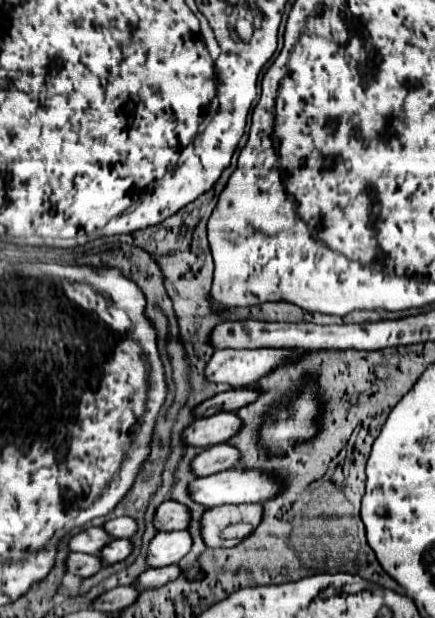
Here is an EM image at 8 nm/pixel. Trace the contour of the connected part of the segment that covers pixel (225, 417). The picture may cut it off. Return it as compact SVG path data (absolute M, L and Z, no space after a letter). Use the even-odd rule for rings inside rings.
M217 412L213 416L195 420L183 432L183 440L187 444L207 448L207 446L231 440L239 432L241 426L243 426L243 422L235 412Z

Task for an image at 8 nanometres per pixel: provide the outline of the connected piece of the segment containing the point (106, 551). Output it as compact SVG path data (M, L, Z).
M115 538L115 540L111 540L111 542L103 548L101 558L103 558L107 564L113 564L113 562L125 560L131 552L133 552L131 540L117 540L117 538Z

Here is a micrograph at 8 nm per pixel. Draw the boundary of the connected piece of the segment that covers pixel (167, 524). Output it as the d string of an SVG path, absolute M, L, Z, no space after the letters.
M173 500L163 502L155 512L155 526L165 532L185 530L185 528L189 528L189 520L191 520L189 508L185 504L173 502Z

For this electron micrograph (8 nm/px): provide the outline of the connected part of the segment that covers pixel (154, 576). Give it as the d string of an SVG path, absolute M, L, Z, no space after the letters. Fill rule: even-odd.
M171 564L171 566L163 566L163 568L149 568L147 572L143 572L139 576L139 580L135 582L135 586L143 588L159 588L171 580L175 580L181 574L181 568Z

